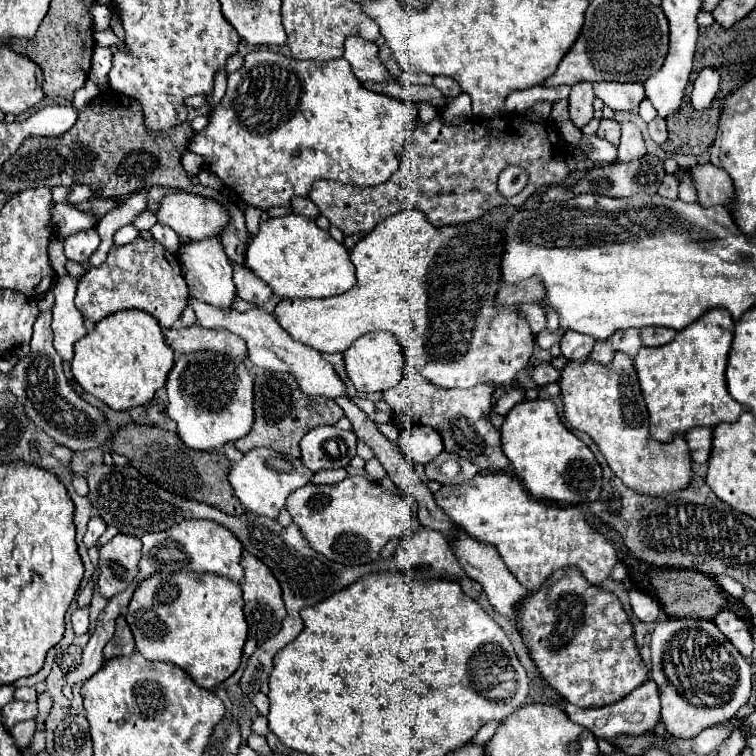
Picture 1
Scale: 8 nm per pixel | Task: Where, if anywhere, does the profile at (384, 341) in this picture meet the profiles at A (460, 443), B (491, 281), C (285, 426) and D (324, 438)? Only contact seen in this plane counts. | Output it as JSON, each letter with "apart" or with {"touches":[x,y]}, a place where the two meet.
{"A":{"touches":[399,380]},"B":{"touches":[381,331]},"C":"apart","D":"apart"}

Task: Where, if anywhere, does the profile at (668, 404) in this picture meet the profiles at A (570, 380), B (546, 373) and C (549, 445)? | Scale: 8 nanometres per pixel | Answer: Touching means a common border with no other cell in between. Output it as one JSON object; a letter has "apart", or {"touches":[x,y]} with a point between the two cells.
{"A":{"touches":[647,410]},"B":"apart","C":"apart"}

